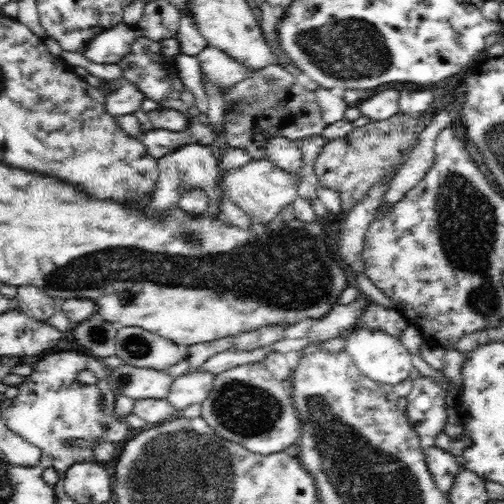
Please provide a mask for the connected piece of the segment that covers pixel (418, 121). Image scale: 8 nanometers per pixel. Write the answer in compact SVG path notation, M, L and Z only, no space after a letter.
M438 106L422 114L398 112L386 120L368 122L360 128L352 128L348 136L340 140L330 140L322 146L322 152L314 162L314 172L322 188L330 188L340 194L342 214L348 214L356 204L360 204L368 196L370 188L374 188L376 184L388 178L394 178L402 170L402 166L408 162L410 154L418 146L422 130L434 120L436 114L438 114Z

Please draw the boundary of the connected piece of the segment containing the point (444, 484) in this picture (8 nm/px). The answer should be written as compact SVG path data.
M426 448L424 450L424 460L426 460L426 466L428 466L428 472L432 474L432 480L434 484L444 492L448 494L452 484L454 484L454 478L460 470L460 464L456 456L452 456L450 452L444 452L440 448Z

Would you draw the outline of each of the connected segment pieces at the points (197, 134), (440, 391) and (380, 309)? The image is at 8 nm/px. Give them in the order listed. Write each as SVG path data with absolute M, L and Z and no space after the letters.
M188 126L186 130L172 132L172 130L150 130L146 134L140 134L138 140L146 146L148 154L154 158L168 156L172 152L178 152L186 144L202 144L202 146L212 146L216 140L212 130L208 126Z
M418 376L412 380L412 390L408 394L408 424L412 432L422 438L438 438L446 432L448 426L448 390L442 388L442 382L436 382L430 376Z
M372 304L362 312L360 324L370 330L382 330L390 336L398 336L408 328L408 322L402 318L402 314L394 308L386 308L380 304Z

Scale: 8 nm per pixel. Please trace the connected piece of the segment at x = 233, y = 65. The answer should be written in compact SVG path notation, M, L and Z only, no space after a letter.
M204 48L196 56L202 64L202 72L208 74L208 78L222 90L222 88L234 88L242 80L252 76L252 70L246 64L240 64L236 58L226 56L226 52L218 48Z

